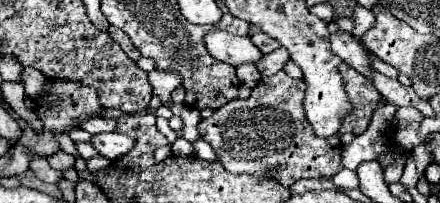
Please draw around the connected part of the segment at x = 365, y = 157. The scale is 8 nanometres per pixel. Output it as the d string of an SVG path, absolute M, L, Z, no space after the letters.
M380 105L374 111L374 117L368 125L368 129L358 135L352 143L342 147L342 165L348 169L356 169L360 163L364 161L374 161L378 159L378 155L382 155L384 151L388 151L390 143L388 143L388 131L392 127L392 119L394 113L398 111L398 107L394 105Z

